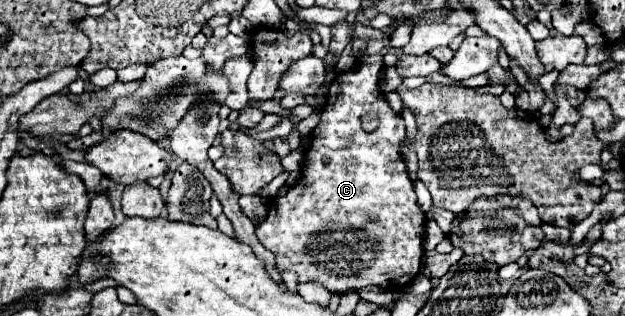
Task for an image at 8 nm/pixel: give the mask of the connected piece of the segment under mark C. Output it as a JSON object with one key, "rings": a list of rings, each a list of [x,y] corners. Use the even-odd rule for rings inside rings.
{"rings":[[[369,55],[361,59],[355,69],[337,75],[329,87],[329,97],[321,111],[321,121],[311,131],[309,147],[301,167],[301,179],[289,187],[283,197],[271,201],[267,215],[255,227],[255,235],[261,245],[275,253],[277,269],[297,273],[299,285],[319,283],[335,295],[359,291],[369,285],[385,291],[395,291],[405,287],[421,271],[425,213],[417,205],[413,181],[401,157],[405,121],[385,101],[385,95],[379,87],[381,69],[383,57]],[[367,113],[379,115],[379,127],[371,133],[361,127],[361,119]]]}

